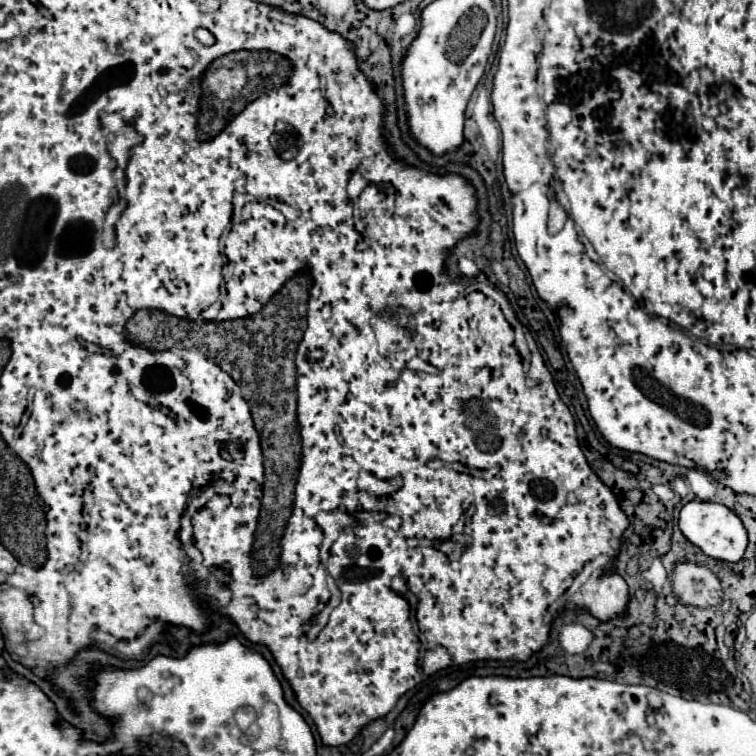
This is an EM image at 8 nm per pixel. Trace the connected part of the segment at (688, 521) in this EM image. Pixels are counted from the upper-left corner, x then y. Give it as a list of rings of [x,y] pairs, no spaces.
[[[690,501],[682,507],[678,521],[680,521],[680,531],[684,533],[684,537],[692,545],[700,547],[708,557],[730,561],[730,563],[736,563],[742,559],[748,545],[746,529],[742,521],[738,519],[738,515],[734,515],[728,507],[720,503],[712,503],[712,501]]]

